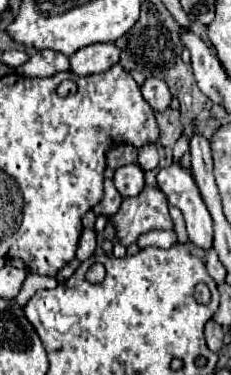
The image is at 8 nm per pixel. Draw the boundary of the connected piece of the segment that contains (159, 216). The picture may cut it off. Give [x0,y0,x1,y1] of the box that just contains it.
[107,185,173,245]

